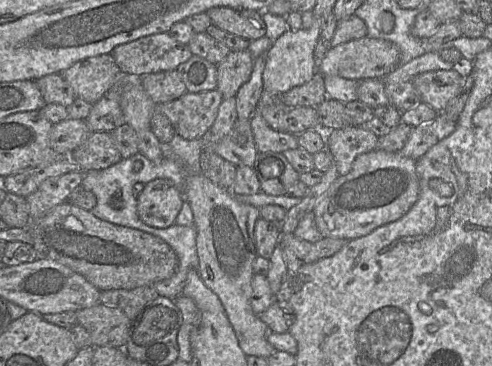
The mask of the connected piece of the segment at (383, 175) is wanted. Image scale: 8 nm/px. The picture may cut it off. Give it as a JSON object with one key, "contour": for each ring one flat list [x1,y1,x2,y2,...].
{"contour":[[375,149,360,154,351,171,339,176,316,203,313,209,316,225,325,238,360,238,403,217,418,200,419,193,416,160,399,152]]}

